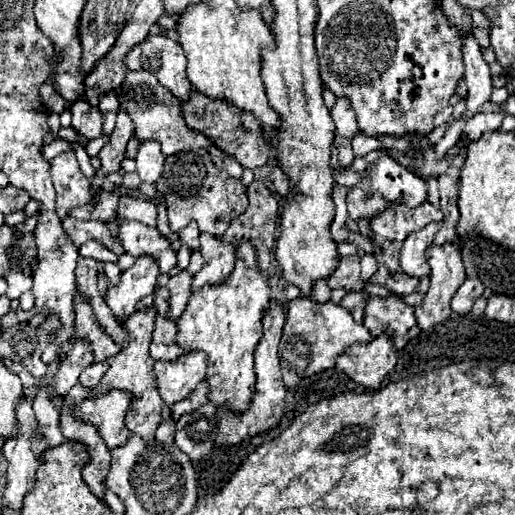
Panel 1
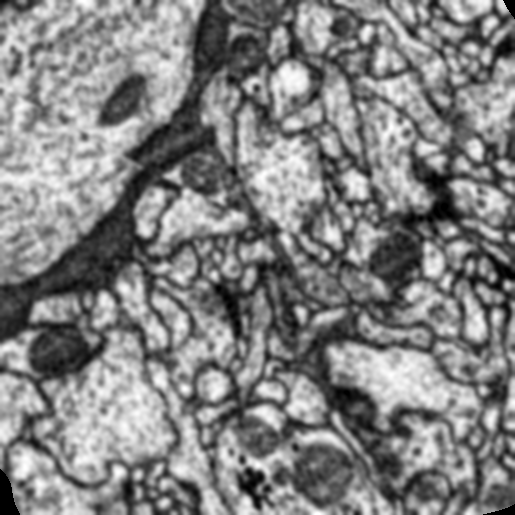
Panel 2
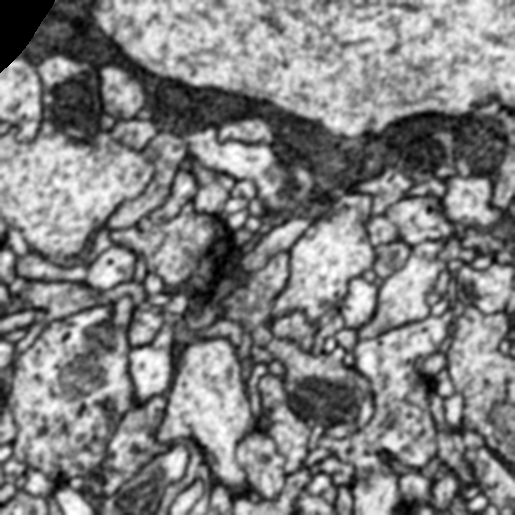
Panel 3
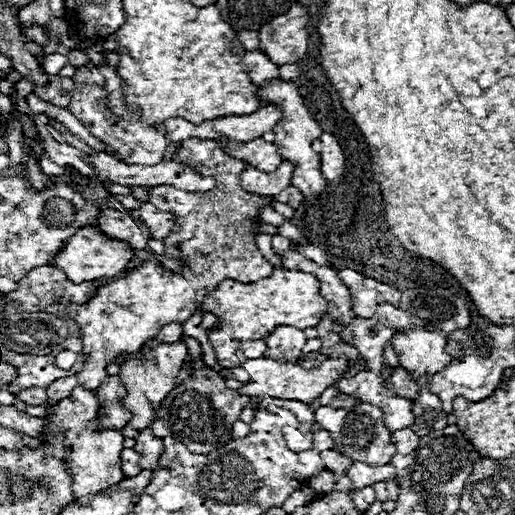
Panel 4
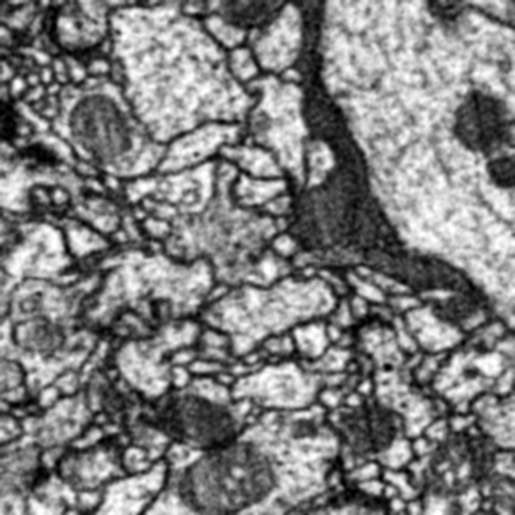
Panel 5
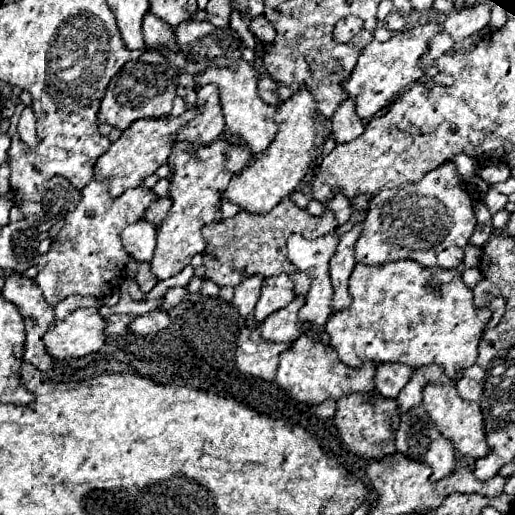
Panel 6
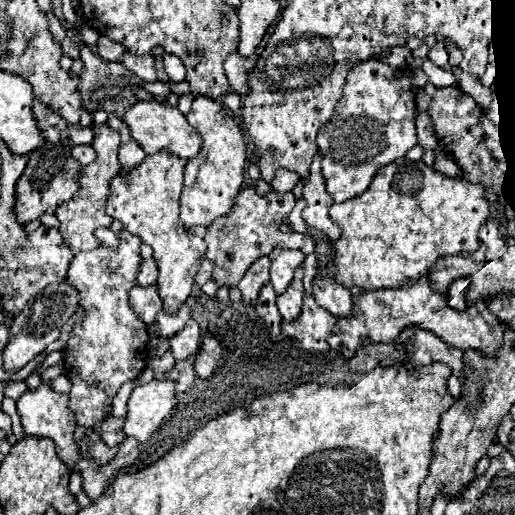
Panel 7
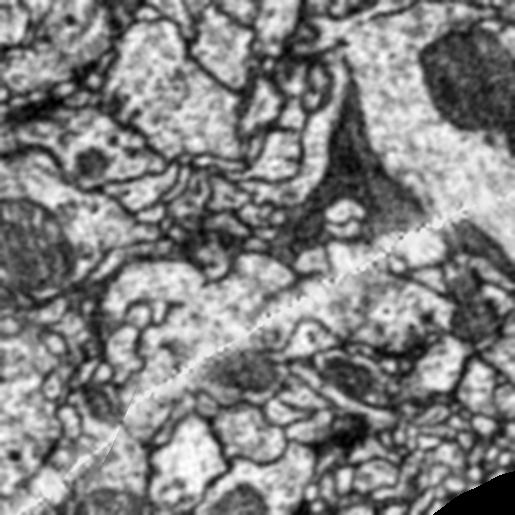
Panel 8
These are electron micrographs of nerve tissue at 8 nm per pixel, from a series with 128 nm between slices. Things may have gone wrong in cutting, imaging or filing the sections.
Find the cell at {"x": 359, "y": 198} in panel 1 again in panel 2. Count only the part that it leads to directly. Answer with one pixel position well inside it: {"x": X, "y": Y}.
{"x": 212, "y": 385}

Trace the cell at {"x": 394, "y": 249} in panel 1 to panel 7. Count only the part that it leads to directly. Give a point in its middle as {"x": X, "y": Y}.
{"x": 236, "y": 241}

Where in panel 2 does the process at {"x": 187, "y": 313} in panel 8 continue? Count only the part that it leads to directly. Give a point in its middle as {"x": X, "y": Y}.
{"x": 283, "y": 177}

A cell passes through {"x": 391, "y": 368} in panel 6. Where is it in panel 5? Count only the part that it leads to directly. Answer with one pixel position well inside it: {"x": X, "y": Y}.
{"x": 244, "y": 67}

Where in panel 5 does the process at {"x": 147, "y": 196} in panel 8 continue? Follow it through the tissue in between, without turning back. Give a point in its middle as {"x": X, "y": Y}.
{"x": 188, "y": 149}

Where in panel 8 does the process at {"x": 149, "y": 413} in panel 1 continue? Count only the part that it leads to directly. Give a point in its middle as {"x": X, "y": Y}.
{"x": 244, "y": 373}

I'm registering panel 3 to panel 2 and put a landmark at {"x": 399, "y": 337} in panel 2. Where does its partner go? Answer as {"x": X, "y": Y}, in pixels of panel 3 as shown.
{"x": 259, "y": 407}

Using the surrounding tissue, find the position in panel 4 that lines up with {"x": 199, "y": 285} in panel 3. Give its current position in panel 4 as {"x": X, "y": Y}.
{"x": 189, "y": 223}

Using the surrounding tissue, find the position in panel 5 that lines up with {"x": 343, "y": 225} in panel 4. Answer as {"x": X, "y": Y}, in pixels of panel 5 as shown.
{"x": 340, "y": 229}

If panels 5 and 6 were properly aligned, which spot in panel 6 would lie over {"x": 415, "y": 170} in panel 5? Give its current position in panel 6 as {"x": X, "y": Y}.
{"x": 179, "y": 435}

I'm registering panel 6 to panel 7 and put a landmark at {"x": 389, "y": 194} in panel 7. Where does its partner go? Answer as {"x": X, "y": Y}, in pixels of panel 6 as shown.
{"x": 411, "y": 286}

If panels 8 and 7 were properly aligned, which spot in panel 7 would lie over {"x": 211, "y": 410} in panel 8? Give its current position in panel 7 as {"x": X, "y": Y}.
{"x": 64, "y": 157}

